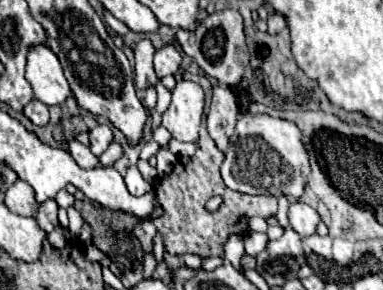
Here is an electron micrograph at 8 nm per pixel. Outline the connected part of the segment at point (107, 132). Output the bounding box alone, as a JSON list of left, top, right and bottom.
[90,125,114,155]

